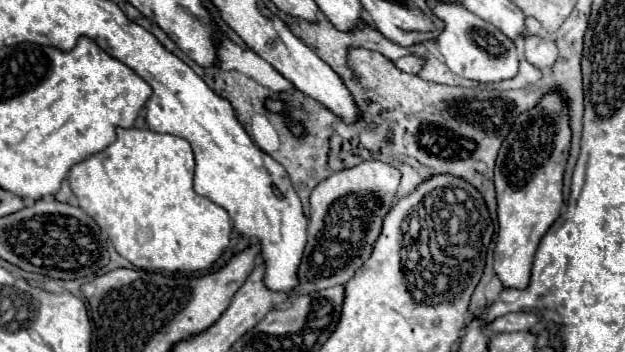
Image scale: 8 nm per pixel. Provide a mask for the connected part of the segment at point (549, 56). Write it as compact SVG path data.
M539 36L525 38L525 58L541 70L549 70L557 58L557 46L551 40Z

